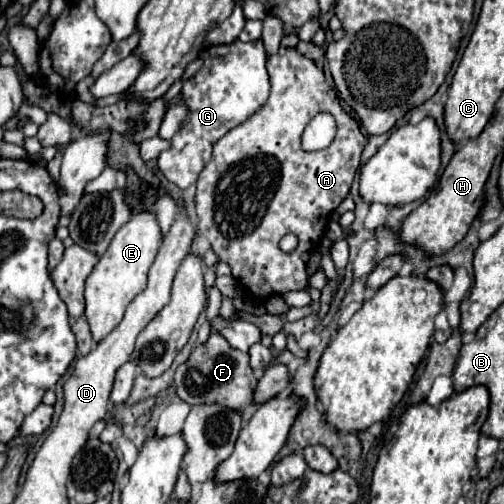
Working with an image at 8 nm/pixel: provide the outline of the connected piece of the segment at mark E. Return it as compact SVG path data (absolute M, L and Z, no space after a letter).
M153 212L133 214L131 220L113 236L107 252L99 258L85 284L85 318L91 326L91 336L95 342L101 342L121 322L127 304L139 292L143 292L143 286L147 284L147 272L155 260L159 244L161 232Z

